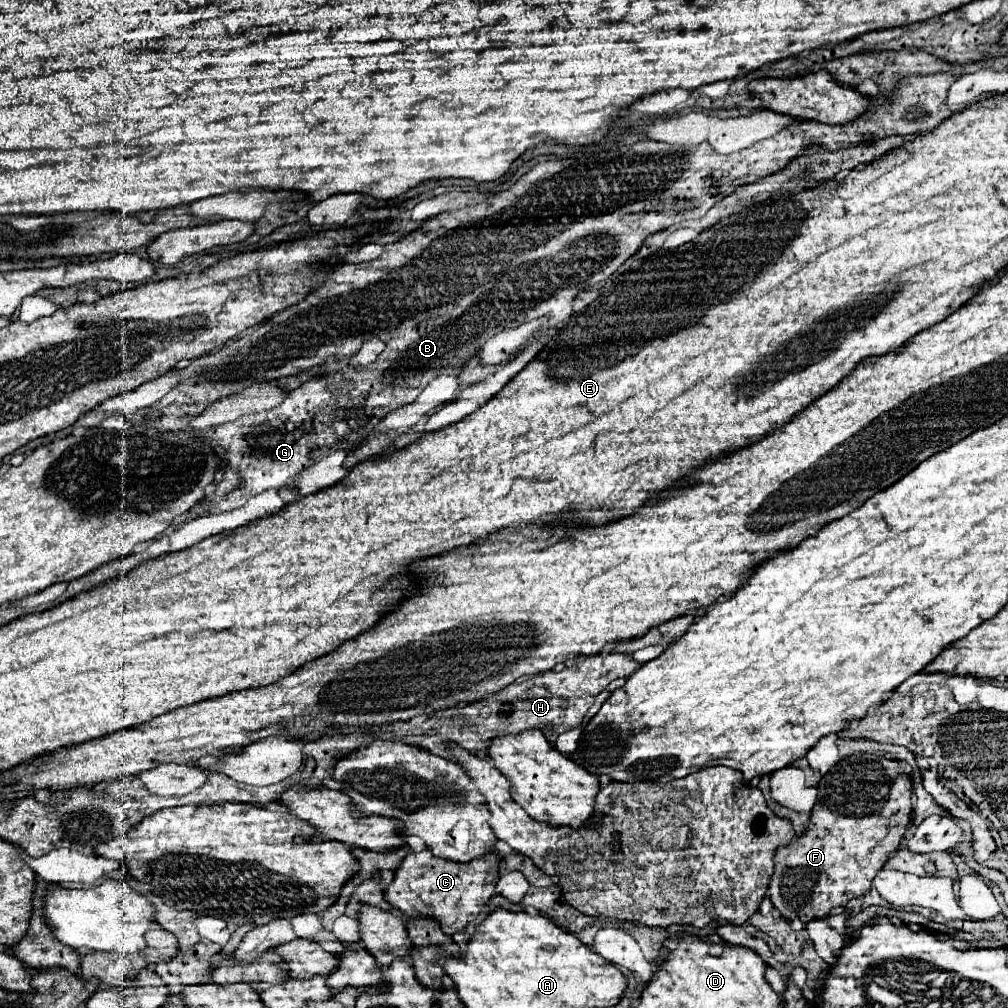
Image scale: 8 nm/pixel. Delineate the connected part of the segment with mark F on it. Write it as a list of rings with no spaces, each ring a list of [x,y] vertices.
[[[867,752],[843,758],[821,778],[817,784],[819,798],[811,810],[807,830],[799,838],[793,838],[791,844],[781,846],[775,854],[775,872],[771,876],[769,896],[781,916],[787,920],[799,916],[801,922],[823,918],[833,906],[845,906],[849,900],[859,898],[871,890],[875,874],[883,868],[889,854],[899,848],[907,832],[907,824],[911,822],[913,782],[909,774],[899,772],[899,764],[899,760]]]

